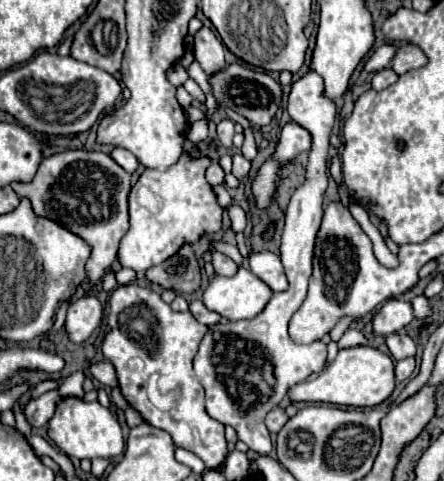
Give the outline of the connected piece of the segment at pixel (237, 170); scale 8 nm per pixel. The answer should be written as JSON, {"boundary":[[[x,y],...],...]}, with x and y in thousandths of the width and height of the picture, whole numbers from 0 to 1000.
{"boundary":[[[532,316],[523,324],[527,341],[523,341],[523,362],[536,370],[536,374],[554,374],[559,362],[563,362],[563,333],[554,333],[541,316]]]}

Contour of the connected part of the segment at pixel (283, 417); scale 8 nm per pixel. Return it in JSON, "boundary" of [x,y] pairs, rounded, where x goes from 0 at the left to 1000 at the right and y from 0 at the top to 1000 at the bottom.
{"boundary":[[[631,844],[613,848],[613,852],[599,861],[599,886],[604,886],[604,894],[617,898],[617,902],[622,902],[644,877],[649,877],[649,861],[644,861],[640,848],[631,848]]]}

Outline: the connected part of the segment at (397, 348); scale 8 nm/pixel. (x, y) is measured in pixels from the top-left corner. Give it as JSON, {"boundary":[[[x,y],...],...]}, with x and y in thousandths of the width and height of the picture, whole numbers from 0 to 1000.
{"boundary":[[[878,694],[869,703],[869,719],[874,719],[874,728],[878,728],[887,748],[910,748],[910,744],[937,736],[937,715],[932,715],[932,707],[923,699]]]}

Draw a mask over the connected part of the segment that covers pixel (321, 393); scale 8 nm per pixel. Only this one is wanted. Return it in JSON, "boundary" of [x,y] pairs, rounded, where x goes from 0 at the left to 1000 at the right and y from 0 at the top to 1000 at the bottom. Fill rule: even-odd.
{"boundary":[[[802,719],[766,728],[757,748],[734,765],[712,790],[676,794],[653,807],[649,823],[658,836],[734,836],[734,840],[761,840],[761,844],[797,844],[797,848],[824,848],[824,844],[851,844],[865,836],[883,811],[887,811],[887,757],[883,744],[838,719]]]}

